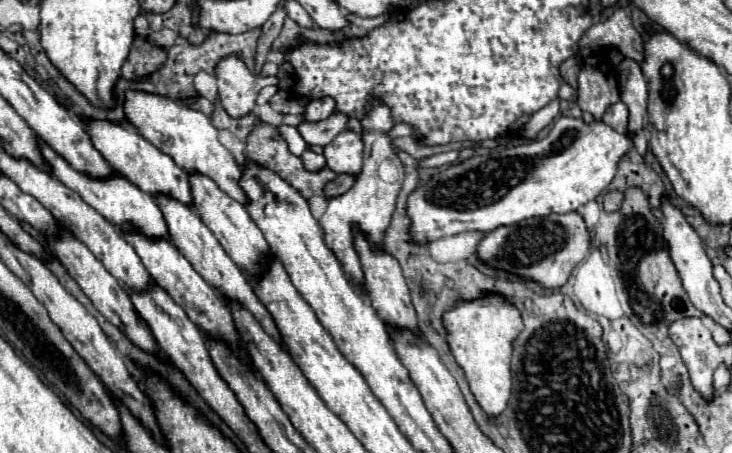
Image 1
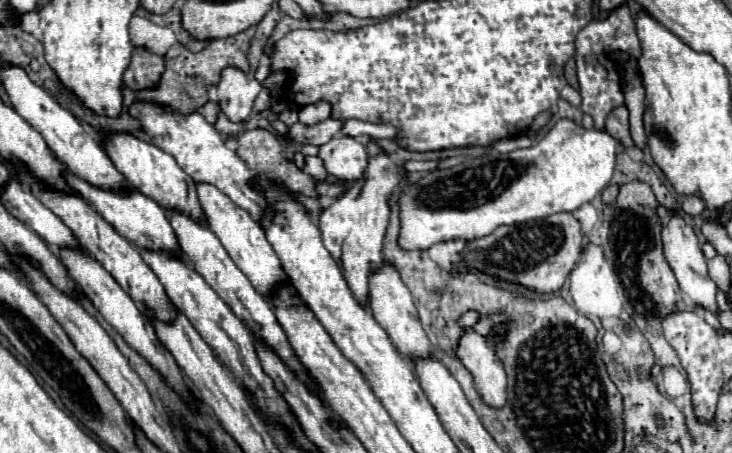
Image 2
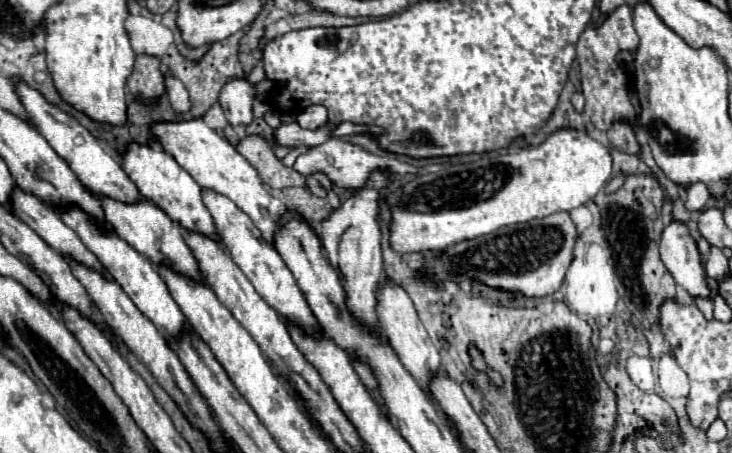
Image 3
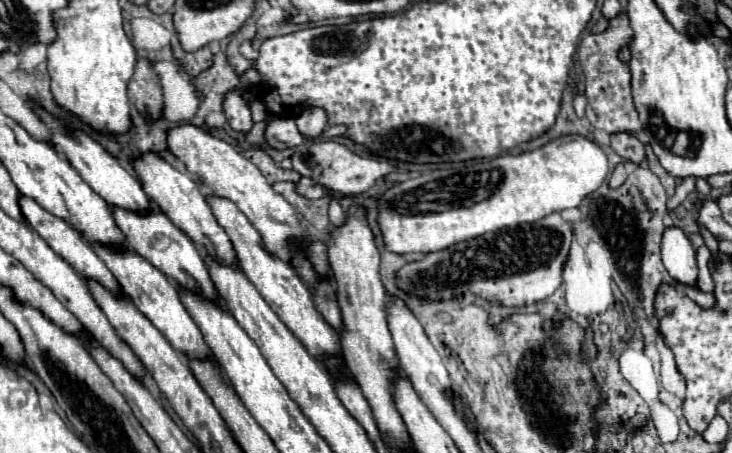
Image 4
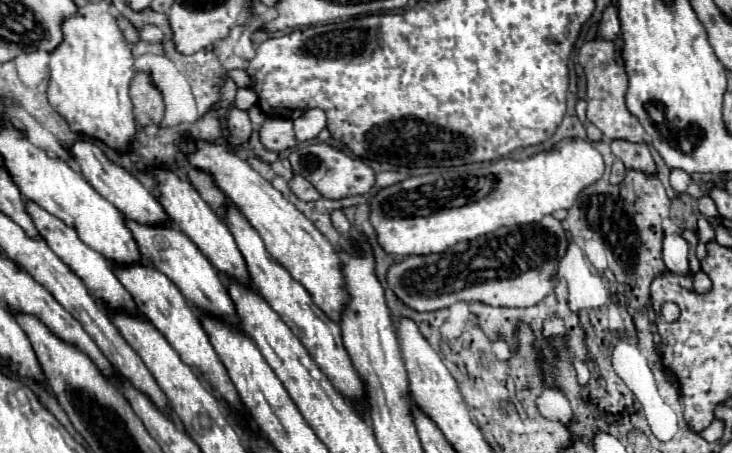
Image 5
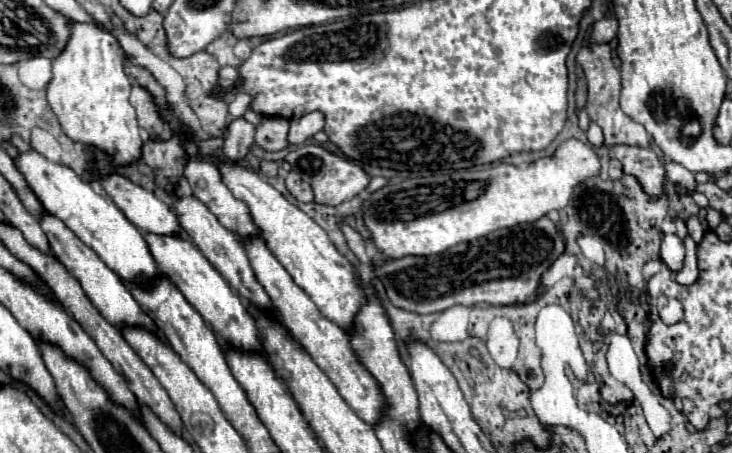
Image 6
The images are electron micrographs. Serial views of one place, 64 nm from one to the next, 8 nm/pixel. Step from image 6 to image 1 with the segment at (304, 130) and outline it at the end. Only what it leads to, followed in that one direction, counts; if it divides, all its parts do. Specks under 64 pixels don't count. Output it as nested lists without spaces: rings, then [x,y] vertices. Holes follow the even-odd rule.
[[[326,96],[326,98],[320,98],[320,100],[312,100],[306,110],[304,110],[304,116],[306,120],[310,122],[318,122],[318,120],[324,120],[328,118],[332,112],[336,110],[336,100]]]

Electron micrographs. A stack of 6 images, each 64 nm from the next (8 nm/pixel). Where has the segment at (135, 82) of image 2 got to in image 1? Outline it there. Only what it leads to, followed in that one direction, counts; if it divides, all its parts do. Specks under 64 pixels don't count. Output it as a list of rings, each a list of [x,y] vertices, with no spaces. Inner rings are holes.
[[[134,36],[132,50],[122,64],[122,76],[128,80],[144,78],[144,74],[152,74],[156,66],[162,66],[166,58],[166,50],[160,46],[154,46],[148,38],[144,36]]]

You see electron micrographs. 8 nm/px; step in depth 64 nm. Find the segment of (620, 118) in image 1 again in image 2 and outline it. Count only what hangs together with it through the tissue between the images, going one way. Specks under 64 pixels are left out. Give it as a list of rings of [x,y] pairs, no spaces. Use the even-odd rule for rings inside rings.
[[[616,106],[616,108],[608,114],[608,118],[606,118],[606,130],[608,130],[614,138],[618,138],[624,148],[634,146],[634,142],[632,142],[632,138],[630,138],[630,132],[628,132],[628,110],[626,110],[626,106]]]

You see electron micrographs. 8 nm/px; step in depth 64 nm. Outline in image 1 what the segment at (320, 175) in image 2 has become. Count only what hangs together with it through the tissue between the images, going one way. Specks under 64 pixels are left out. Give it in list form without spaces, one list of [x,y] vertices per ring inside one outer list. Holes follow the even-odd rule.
[[[306,146],[304,154],[302,154],[302,160],[304,160],[304,166],[308,166],[308,170],[320,170],[322,166],[326,166],[326,158],[312,152],[310,146]]]

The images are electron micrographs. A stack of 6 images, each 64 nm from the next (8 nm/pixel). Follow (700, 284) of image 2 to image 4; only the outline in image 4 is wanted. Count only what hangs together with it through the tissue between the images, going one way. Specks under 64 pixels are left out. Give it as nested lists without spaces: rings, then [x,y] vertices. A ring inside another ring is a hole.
[[[670,226],[664,230],[662,236],[662,262],[668,270],[668,274],[680,282],[696,288],[698,280],[698,262],[696,262],[696,250],[688,236],[678,226]]]

